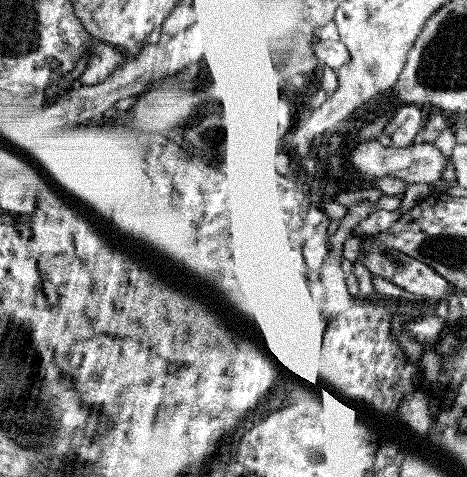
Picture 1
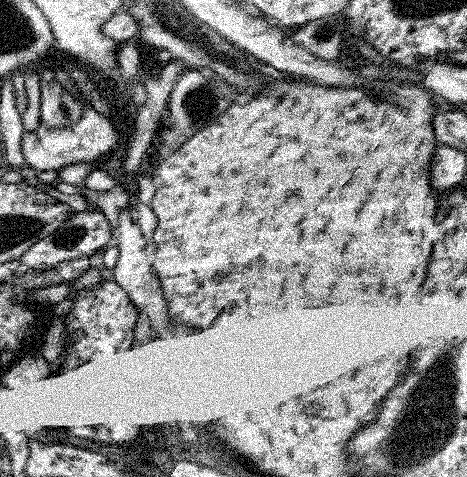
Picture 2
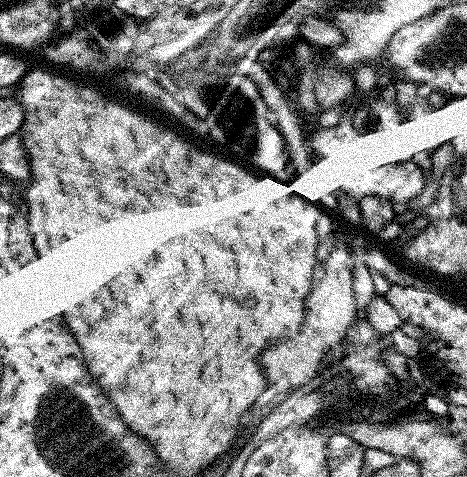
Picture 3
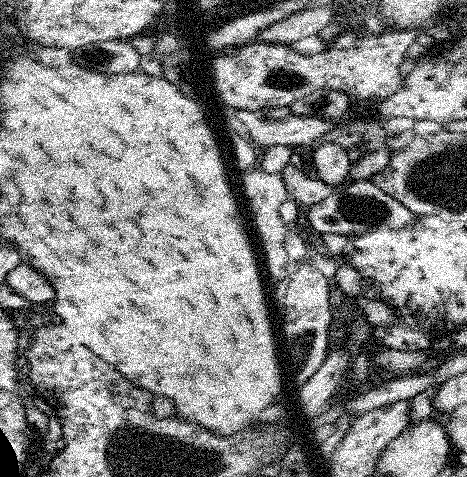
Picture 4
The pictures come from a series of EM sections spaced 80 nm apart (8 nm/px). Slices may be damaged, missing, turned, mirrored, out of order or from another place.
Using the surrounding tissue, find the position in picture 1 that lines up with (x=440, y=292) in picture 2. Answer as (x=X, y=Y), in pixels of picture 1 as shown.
(x=24, y=304)

